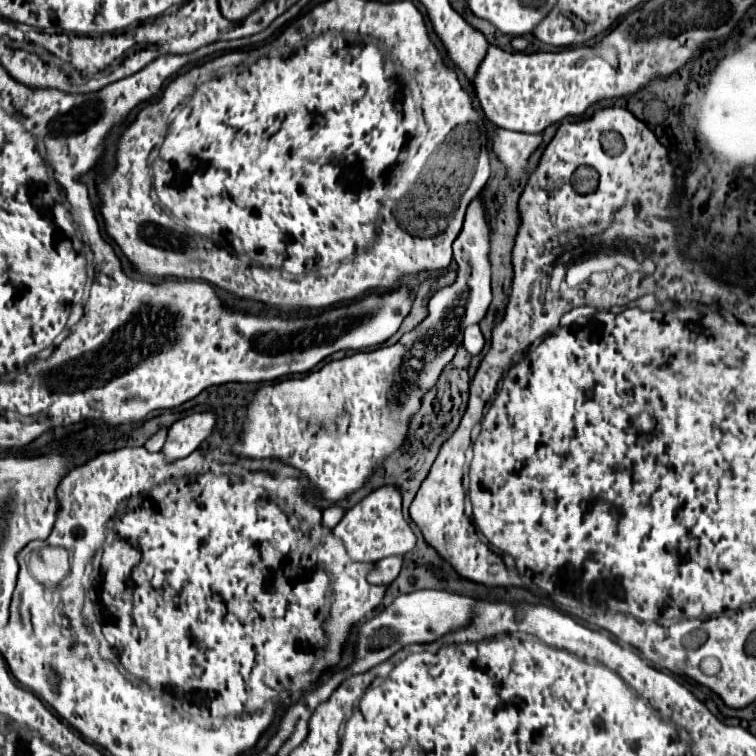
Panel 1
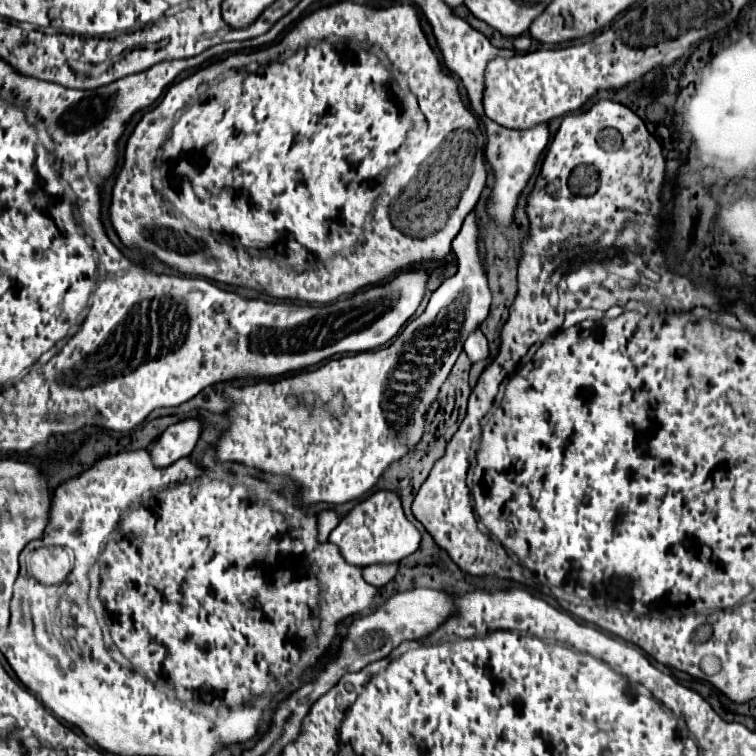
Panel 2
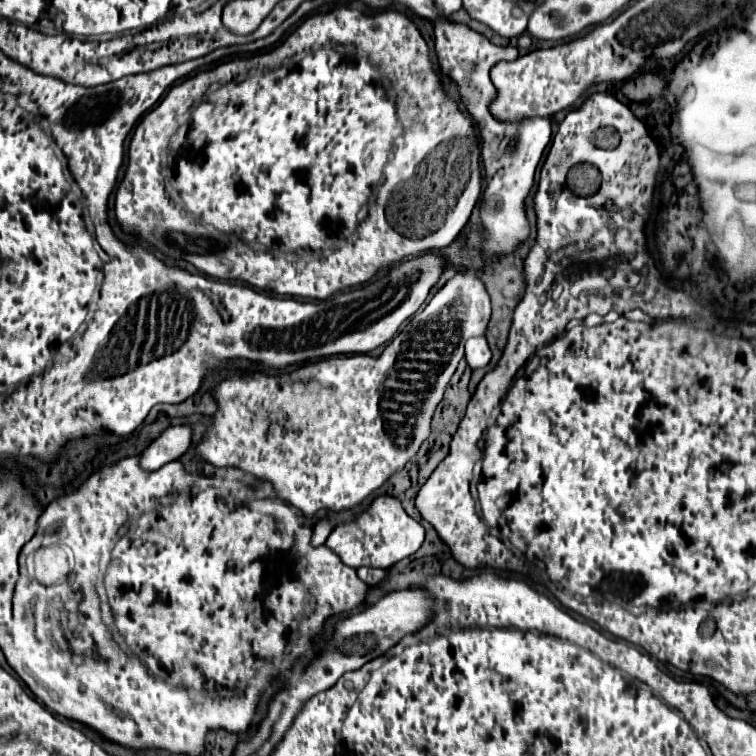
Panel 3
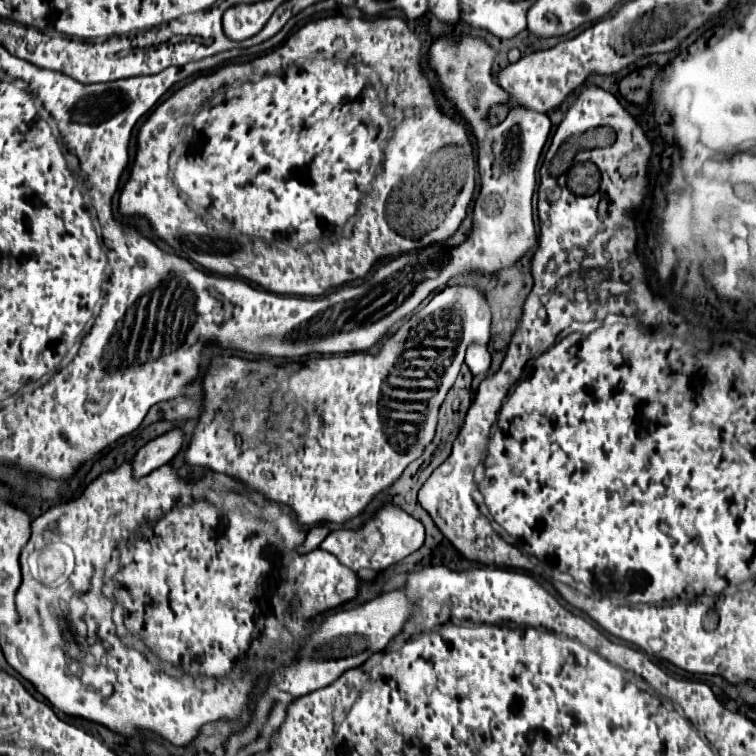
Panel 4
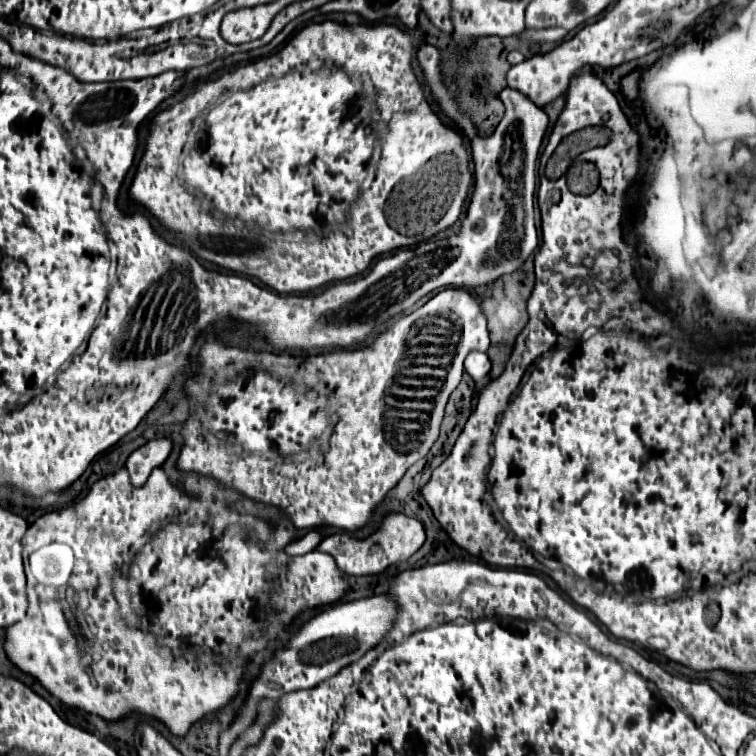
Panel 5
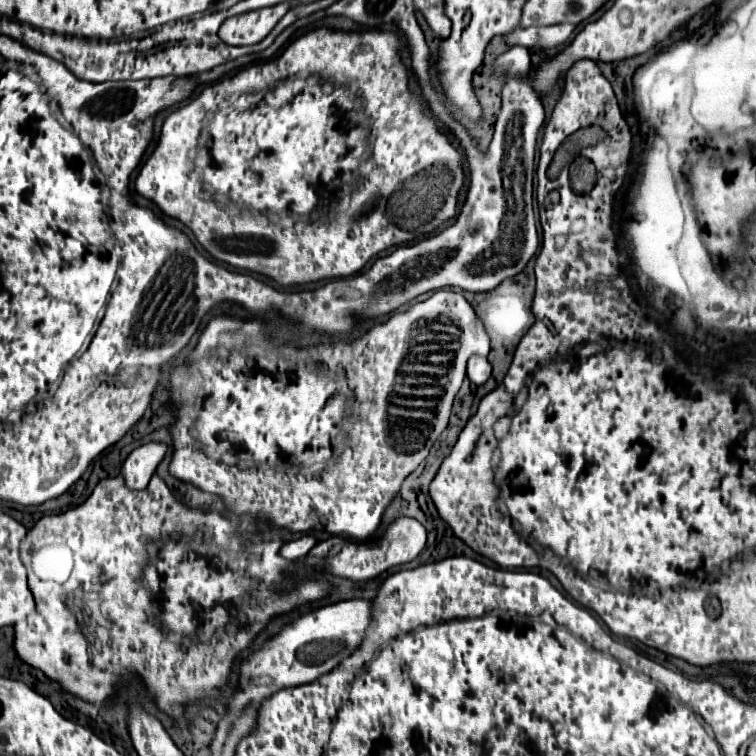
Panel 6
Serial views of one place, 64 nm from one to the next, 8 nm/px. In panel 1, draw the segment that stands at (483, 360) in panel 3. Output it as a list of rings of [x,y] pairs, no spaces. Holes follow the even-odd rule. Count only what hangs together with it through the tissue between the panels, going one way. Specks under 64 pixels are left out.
[[[474,324],[474,326],[468,326],[468,330],[464,332],[464,348],[472,354],[472,356],[478,356],[484,348],[484,336],[480,332],[480,328]]]

